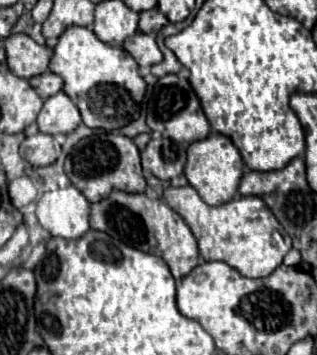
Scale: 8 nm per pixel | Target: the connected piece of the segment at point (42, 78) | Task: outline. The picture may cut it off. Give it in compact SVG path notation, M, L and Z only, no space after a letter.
M44 72L44 74L32 76L28 82L30 82L30 86L38 92L38 96L40 96L42 100L54 96L54 94L60 92L62 86L64 86L62 78L60 78L58 74L54 74L54 72Z

